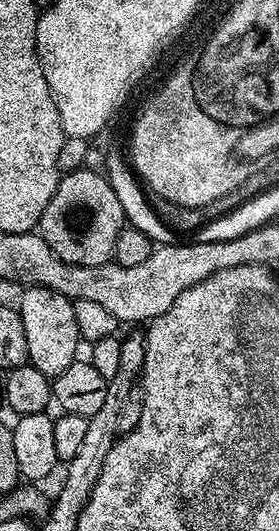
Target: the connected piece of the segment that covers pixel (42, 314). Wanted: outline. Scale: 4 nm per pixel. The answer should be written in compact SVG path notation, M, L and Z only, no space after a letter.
M26 288L23 293L22 301L17 301L16 307L24 322L24 335L28 338L28 362L53 378L68 370L68 366L72 366L72 362L80 356L74 301L64 294L56 294L56 290L51 288Z

